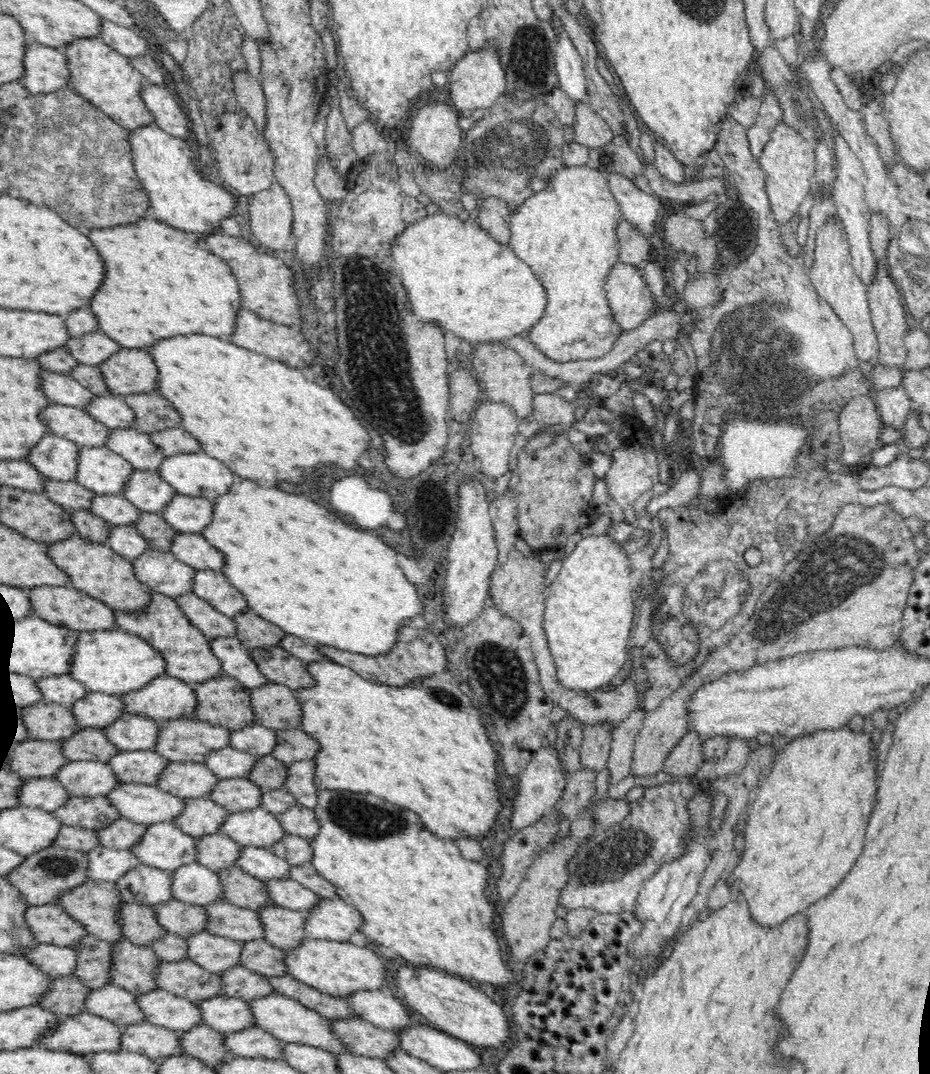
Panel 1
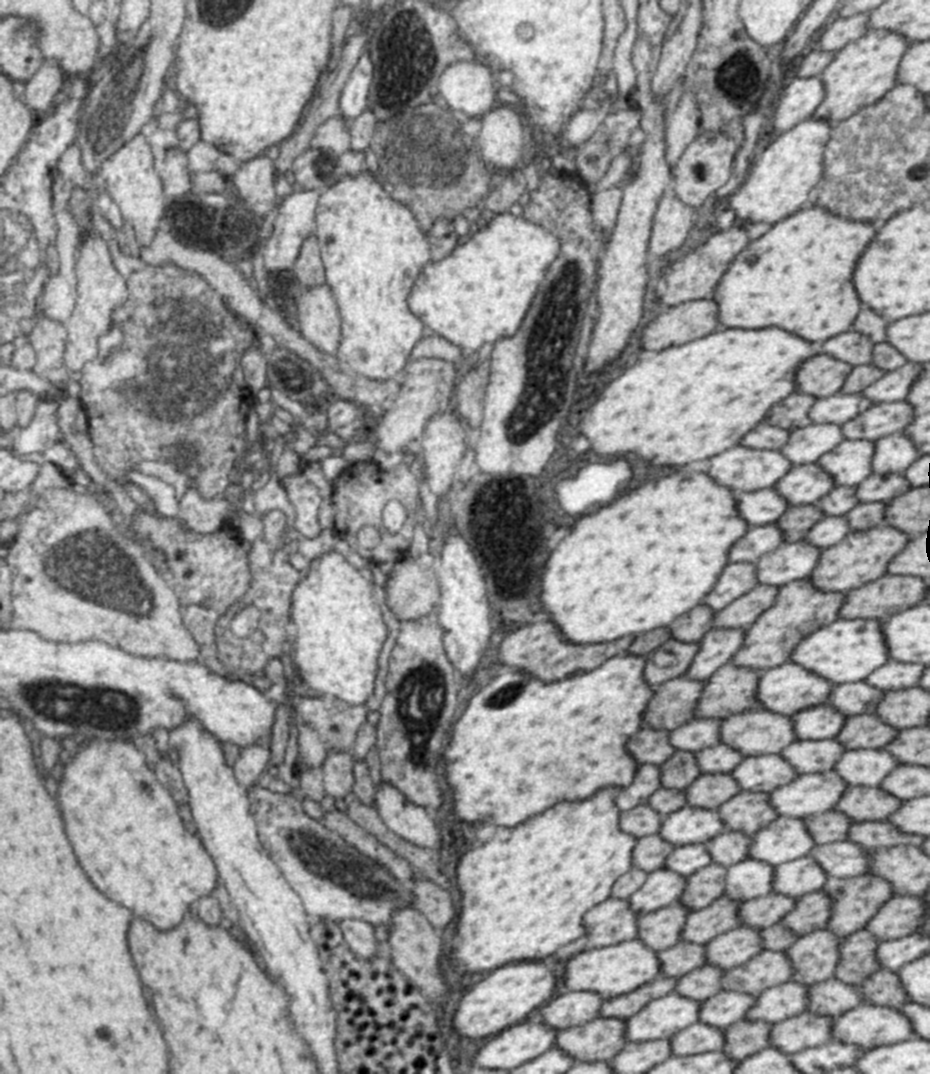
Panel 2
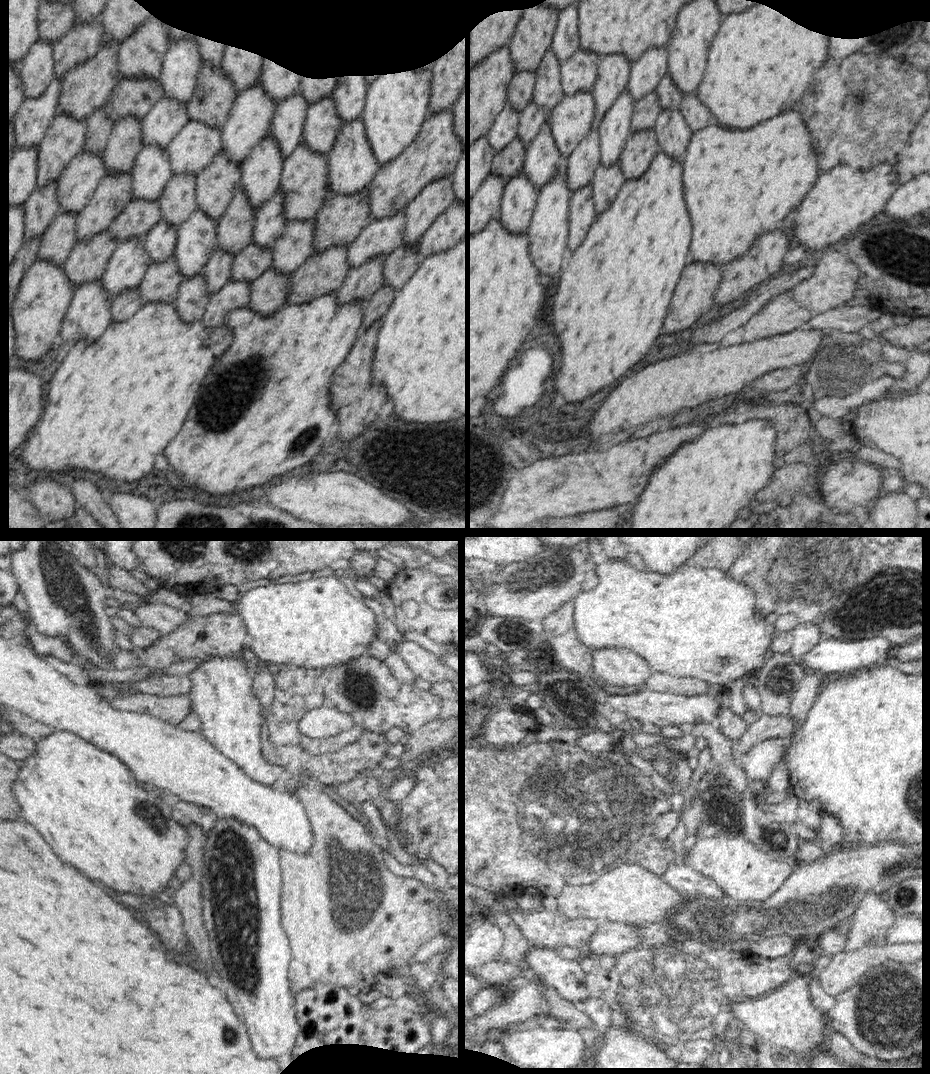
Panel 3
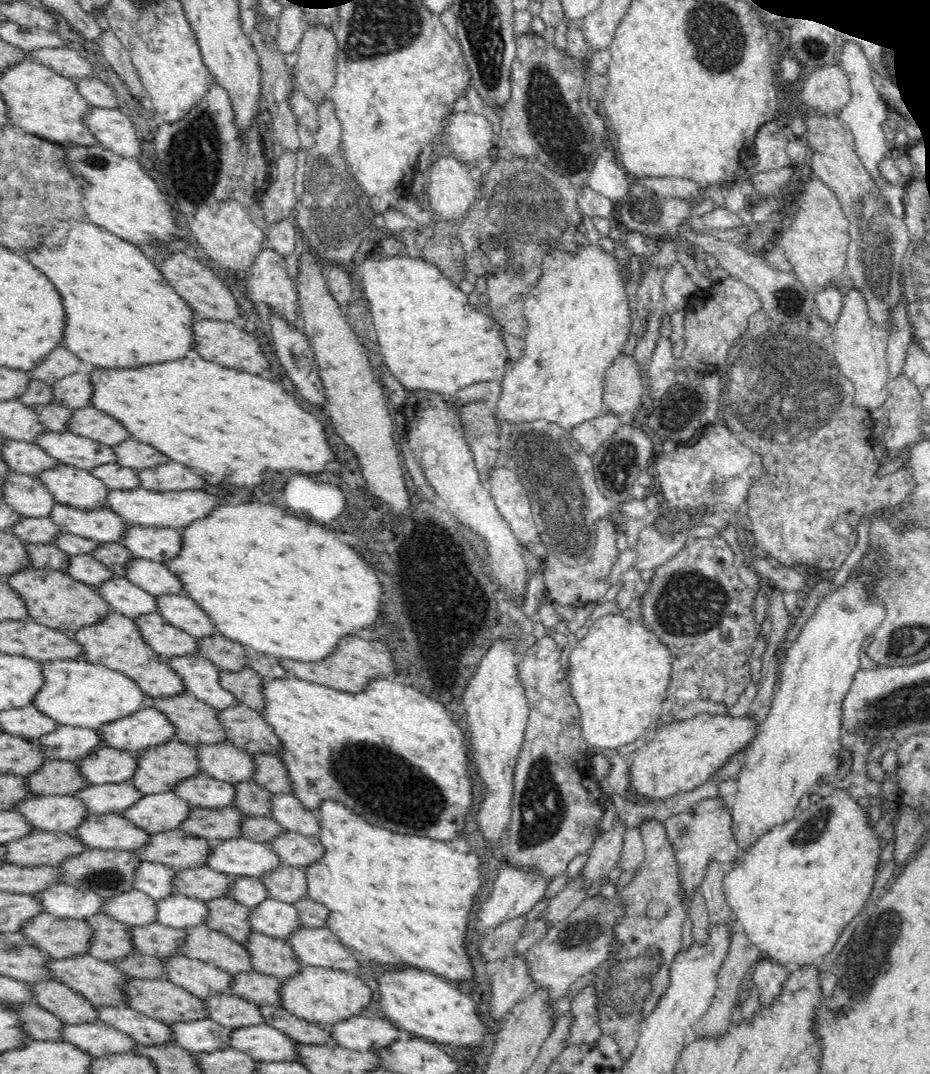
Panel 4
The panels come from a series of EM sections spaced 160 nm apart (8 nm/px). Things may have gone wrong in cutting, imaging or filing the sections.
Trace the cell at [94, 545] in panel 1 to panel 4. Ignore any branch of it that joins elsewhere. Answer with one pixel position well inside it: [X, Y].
[54, 600]

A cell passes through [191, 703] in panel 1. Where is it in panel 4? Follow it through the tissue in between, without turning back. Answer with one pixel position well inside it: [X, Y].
[148, 727]

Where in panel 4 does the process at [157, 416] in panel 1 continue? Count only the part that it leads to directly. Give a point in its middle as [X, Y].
[133, 454]

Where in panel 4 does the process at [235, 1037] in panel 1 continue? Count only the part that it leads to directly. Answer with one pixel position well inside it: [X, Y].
[230, 1065]

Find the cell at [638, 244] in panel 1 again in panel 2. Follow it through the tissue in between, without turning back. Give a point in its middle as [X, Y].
[309, 271]

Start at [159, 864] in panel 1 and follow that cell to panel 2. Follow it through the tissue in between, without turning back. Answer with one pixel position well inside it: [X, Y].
[786, 839]

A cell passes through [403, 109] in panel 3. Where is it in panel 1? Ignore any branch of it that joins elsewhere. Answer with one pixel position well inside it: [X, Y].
[110, 662]

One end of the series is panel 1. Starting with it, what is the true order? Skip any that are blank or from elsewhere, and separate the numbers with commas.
1, 2, 3, 4

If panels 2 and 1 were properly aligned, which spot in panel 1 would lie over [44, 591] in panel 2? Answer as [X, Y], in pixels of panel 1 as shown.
[887, 592]

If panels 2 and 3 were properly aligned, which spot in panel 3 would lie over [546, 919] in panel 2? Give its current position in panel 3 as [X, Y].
[69, 406]

